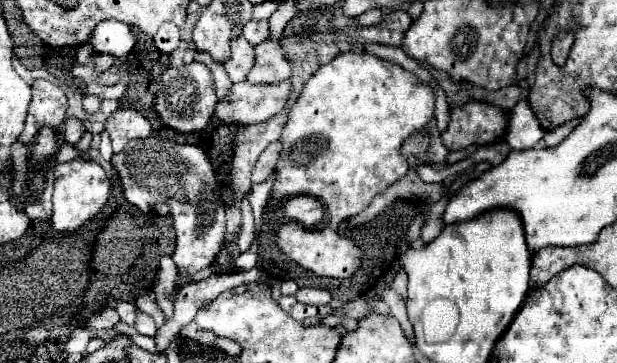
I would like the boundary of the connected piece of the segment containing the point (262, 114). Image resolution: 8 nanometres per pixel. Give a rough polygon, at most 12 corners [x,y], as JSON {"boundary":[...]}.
{"boundary":[[290,79],[236,83],[218,101],[224,123],[262,123],[286,107]]}

